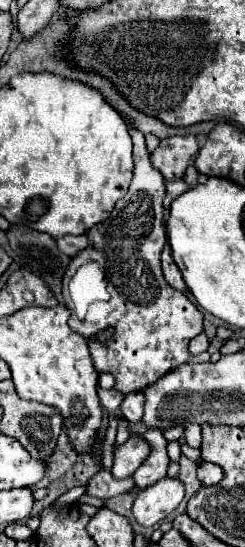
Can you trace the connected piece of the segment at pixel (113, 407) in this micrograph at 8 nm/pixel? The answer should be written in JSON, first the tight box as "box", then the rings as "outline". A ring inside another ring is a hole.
{"box":[97,388,123,418],"outline":[[[99,388],[97,394],[99,394],[99,400],[101,400],[101,406],[103,406],[107,412],[117,414],[117,416],[121,418],[119,404],[121,404],[121,400],[123,400],[123,394],[117,392],[117,390],[103,390],[103,388]]]}

